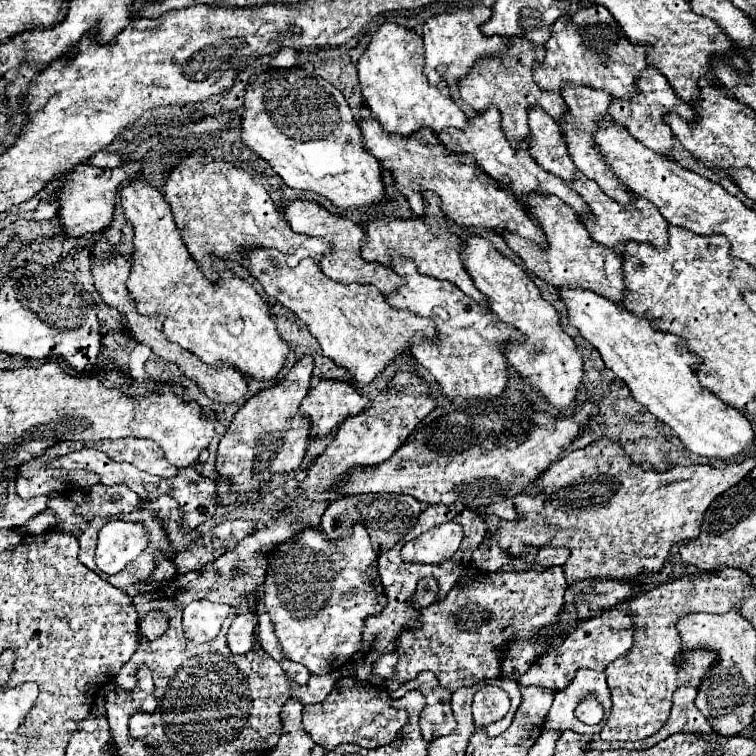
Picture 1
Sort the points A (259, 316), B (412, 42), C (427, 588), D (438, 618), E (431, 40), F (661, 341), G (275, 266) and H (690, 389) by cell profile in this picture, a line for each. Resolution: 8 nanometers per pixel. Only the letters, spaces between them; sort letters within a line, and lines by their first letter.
A
B
C
D
E
F H
G

